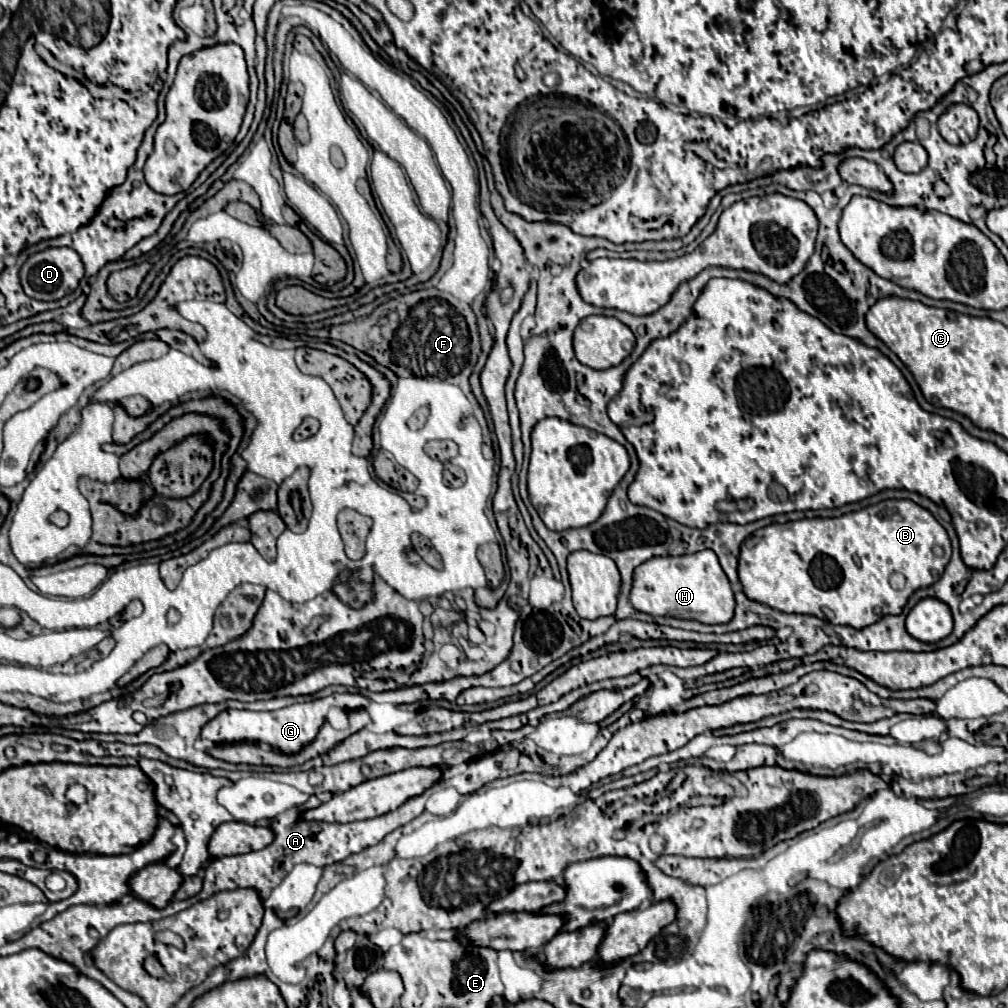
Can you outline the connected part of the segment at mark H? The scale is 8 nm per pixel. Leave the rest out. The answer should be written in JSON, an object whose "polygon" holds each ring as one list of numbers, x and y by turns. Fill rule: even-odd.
{"polygon":[[711,549,681,555,681,557,653,557,635,569,633,589,629,597,637,611,649,615,667,615,675,619,693,619,705,625,729,623,735,611,735,597,717,555]]}

